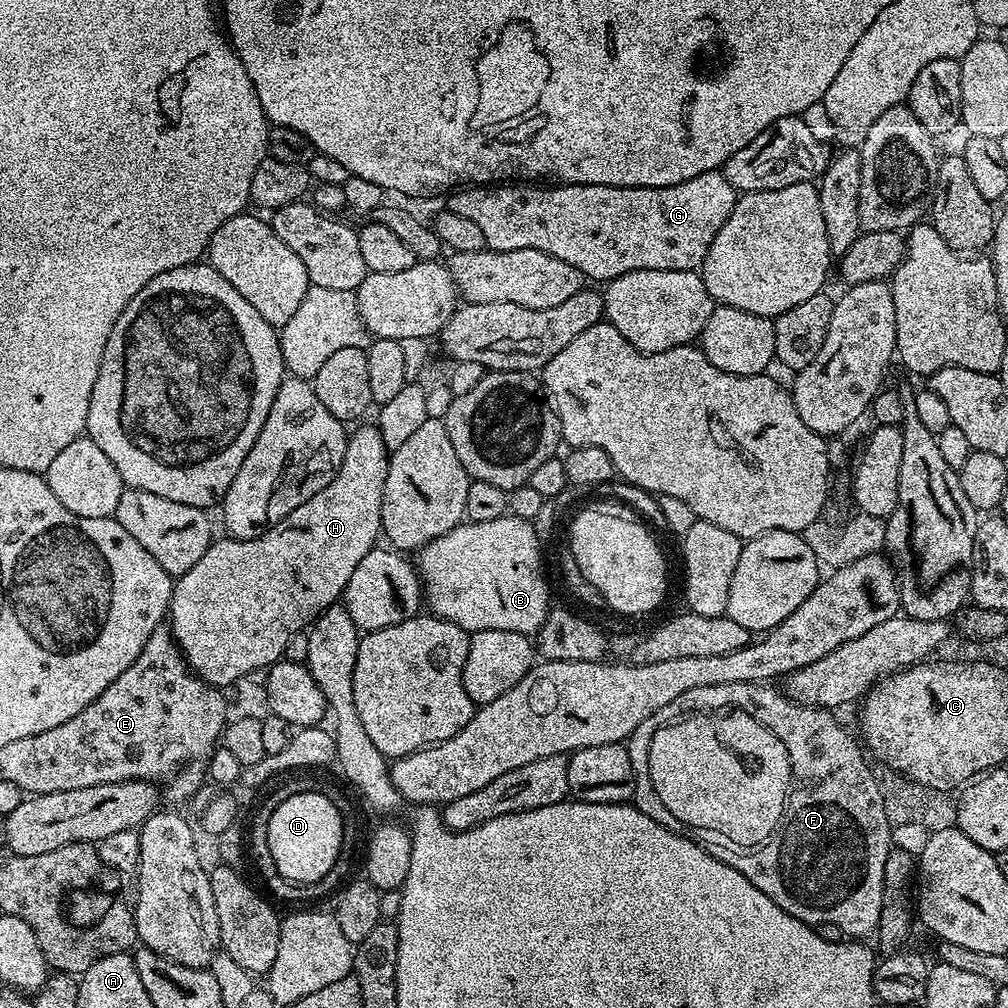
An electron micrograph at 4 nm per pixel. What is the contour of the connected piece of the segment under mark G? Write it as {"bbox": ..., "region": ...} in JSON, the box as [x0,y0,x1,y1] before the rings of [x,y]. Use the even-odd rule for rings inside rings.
{"bbox":[446,170,737,282],"region":[[[717,170],[698,174],[698,178],[690,178],[690,182],[678,182],[678,186],[661,188],[619,188],[605,184],[561,183],[555,186],[537,186],[532,182],[464,186],[447,197],[446,208],[469,222],[475,222],[482,229],[482,238],[486,238],[488,250],[542,250],[542,254],[550,254],[554,258],[562,258],[562,262],[570,262],[570,266],[578,269],[589,281],[609,282],[628,271],[699,269],[710,250],[710,242],[714,242],[714,234],[718,234],[726,218],[730,218],[737,199],[736,188],[730,186],[723,171]]]}

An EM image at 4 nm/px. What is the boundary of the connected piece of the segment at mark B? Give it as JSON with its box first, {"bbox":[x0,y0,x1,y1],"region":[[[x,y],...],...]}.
{"bbox":[418,514,550,634],"region":[[[511,514],[490,522],[462,522],[454,530],[434,538],[419,549],[418,579],[422,596],[431,615],[454,622],[471,634],[482,630],[510,630],[525,634],[539,633],[550,611],[544,564],[540,561],[542,545],[535,537],[532,521]]]}

